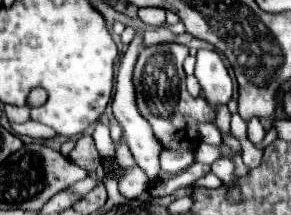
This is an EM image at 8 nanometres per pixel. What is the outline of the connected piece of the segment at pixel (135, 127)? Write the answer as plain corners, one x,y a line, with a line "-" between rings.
136,28
136,36
134,40
130,42
126,54
122,56
120,60
120,66
118,66
118,76
116,76
116,88
114,88
114,98
112,98
112,112
116,116
116,120
120,122
120,126
124,128
124,140
136,160
136,164
148,174
150,180
156,180
158,172
160,172
160,162
158,162
158,156
160,156
160,142
154,138
154,132
152,132
152,126
148,126
148,120
136,110
136,90
134,90
134,82
132,82
132,70
136,66
136,58
142,50
142,42
144,42
144,30

